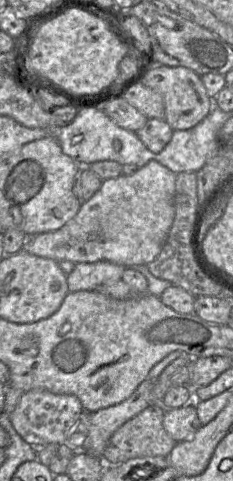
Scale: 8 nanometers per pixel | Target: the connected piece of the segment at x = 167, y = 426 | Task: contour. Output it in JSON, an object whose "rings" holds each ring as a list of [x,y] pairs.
{"rings":[[[186,404],[179,408],[166,409],[163,427],[176,442],[192,438],[202,427],[196,407]]]}

